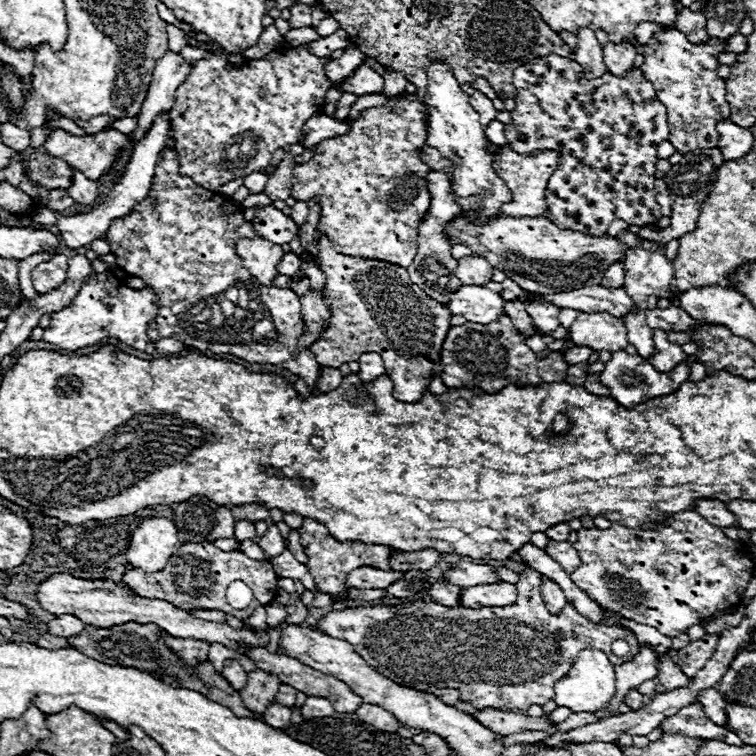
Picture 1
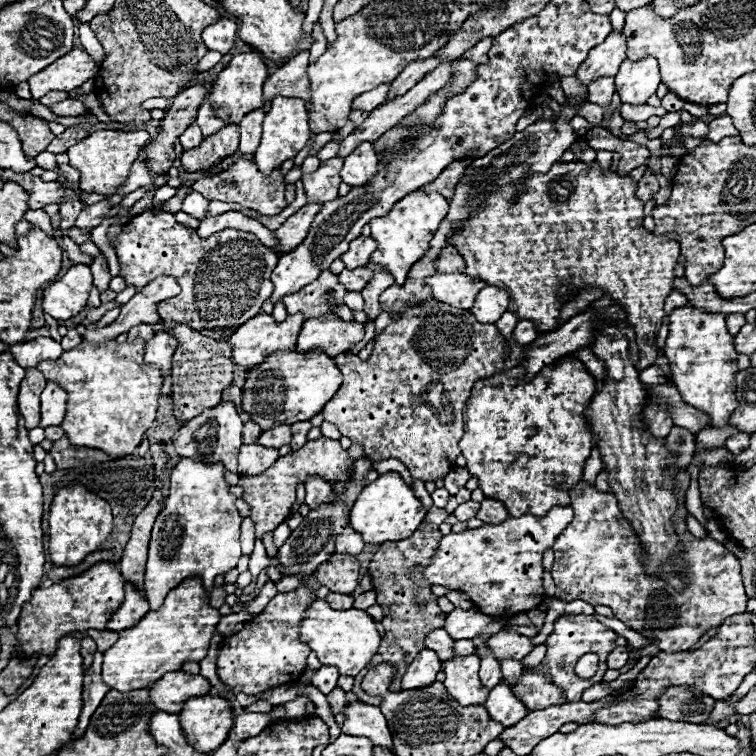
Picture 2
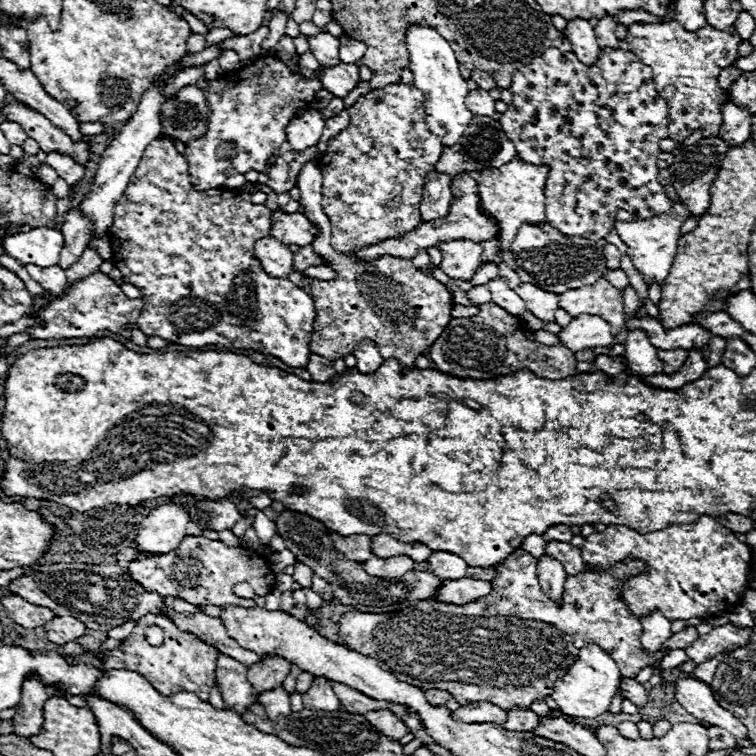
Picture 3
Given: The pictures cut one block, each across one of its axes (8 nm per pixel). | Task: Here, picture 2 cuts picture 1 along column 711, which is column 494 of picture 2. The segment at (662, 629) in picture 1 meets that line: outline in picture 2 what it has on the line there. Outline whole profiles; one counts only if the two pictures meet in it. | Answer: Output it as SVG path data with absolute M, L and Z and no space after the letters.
M554 506L554 510L542 518L532 514L524 514L520 518L510 516L500 524L484 524L460 534L446 534L436 550L456 550L456 558L440 552L424 568L424 578L438 586L452 586L456 582L456 590L466 592L474 608L482 610L482 614L512 618L520 612L528 612L544 598L542 554L552 548L554 540L570 520L570 506Z

